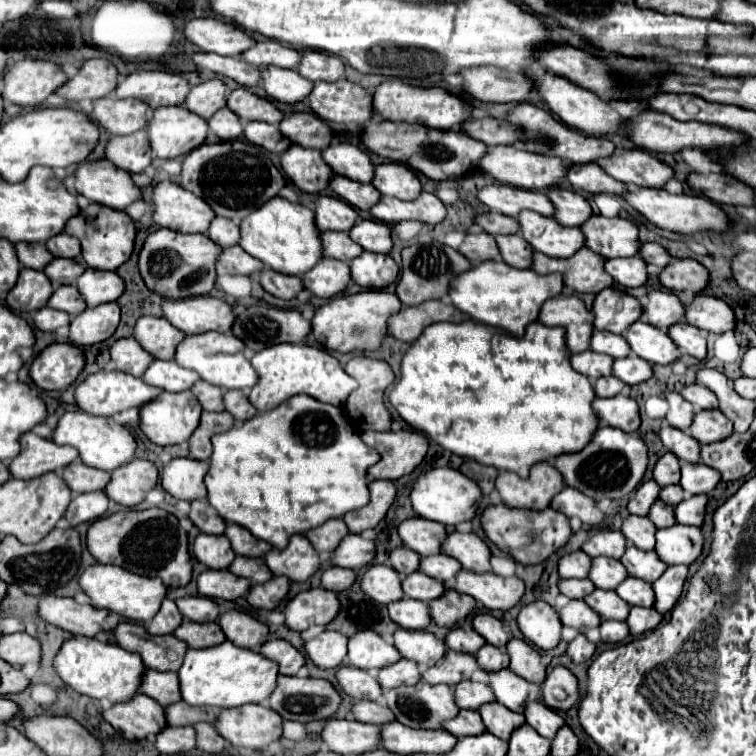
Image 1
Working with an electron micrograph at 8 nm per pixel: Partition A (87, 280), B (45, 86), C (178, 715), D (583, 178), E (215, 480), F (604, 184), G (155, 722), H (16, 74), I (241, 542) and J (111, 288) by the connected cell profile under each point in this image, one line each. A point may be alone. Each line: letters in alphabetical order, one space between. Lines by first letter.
A J
B H
C
D F
E
G
I

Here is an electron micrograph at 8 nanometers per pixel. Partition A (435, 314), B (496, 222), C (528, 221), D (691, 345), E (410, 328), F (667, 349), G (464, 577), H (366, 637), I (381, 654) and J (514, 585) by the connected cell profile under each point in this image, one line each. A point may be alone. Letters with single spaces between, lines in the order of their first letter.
A E
B
C
D
F
G J
H I

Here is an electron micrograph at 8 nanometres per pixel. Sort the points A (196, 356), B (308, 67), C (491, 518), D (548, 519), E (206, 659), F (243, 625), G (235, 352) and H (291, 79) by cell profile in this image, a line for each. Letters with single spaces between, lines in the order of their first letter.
A G
B
C D
E
F
H

